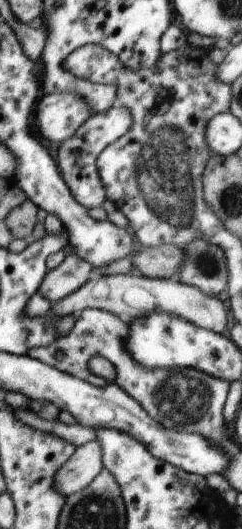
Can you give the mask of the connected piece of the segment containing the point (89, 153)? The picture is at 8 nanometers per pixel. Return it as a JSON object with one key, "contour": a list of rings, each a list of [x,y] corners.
{"contour":[[[116,104],[104,112],[97,112],[91,116],[89,120],[83,122],[82,126],[79,126],[71,138],[59,144],[57,164],[61,177],[69,186],[75,201],[85,209],[100,208],[107,199],[107,192],[105,192],[99,170],[97,170],[97,158],[109,144],[119,140],[123,134],[127,134],[131,124],[133,124],[133,118],[131,118],[129,108]]]}

